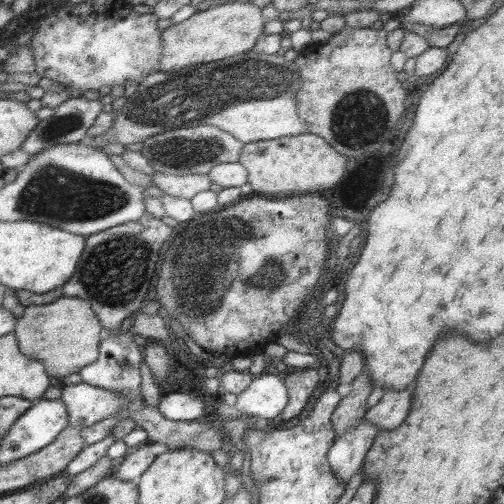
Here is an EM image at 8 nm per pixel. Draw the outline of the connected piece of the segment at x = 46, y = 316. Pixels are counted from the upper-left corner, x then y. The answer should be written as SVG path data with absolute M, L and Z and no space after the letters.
M62 295L49 304L29 305L16 320L14 336L18 349L43 364L50 377L66 377L95 362L104 332L85 300Z

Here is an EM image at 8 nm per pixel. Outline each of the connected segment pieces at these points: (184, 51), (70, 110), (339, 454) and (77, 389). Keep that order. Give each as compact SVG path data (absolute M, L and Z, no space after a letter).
M227 2L196 11L187 20L161 30L162 49L156 71L179 71L191 65L226 59L251 51L263 34L262 8L247 2Z
M68 97L56 106L54 113L38 121L21 146L28 156L49 148L49 145L80 141L101 112L98 100Z
M362 418L357 426L334 438L326 459L336 480L346 484L362 468L363 459L377 433L376 426Z
M83 381L63 385L60 399L66 406L69 426L79 431L95 424L99 419L113 415L118 408L129 403L125 395L97 388Z

